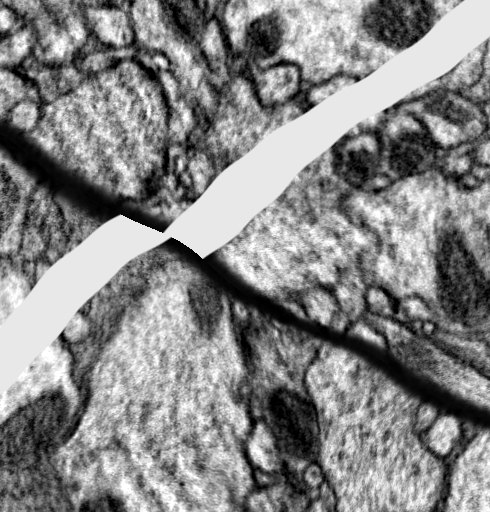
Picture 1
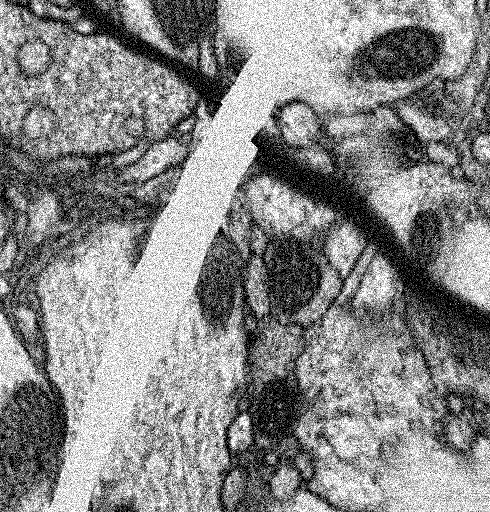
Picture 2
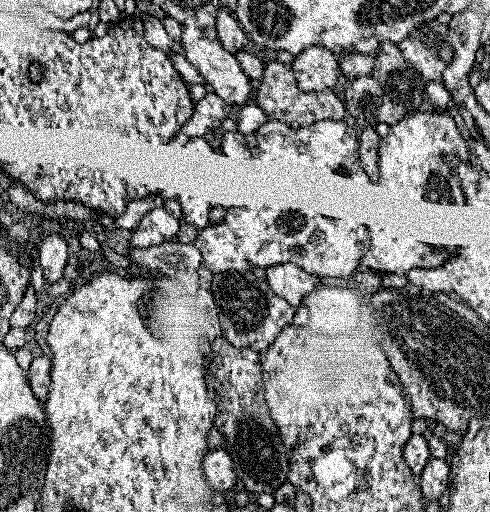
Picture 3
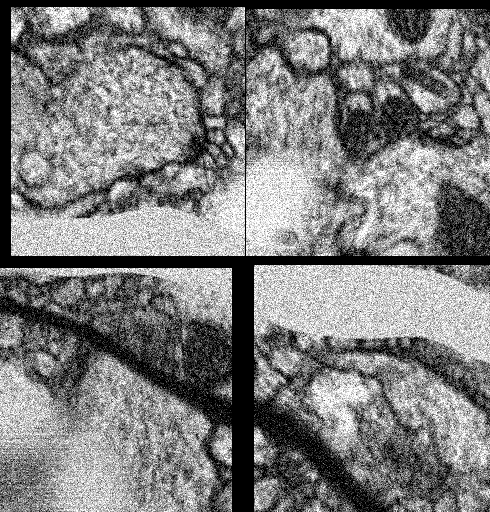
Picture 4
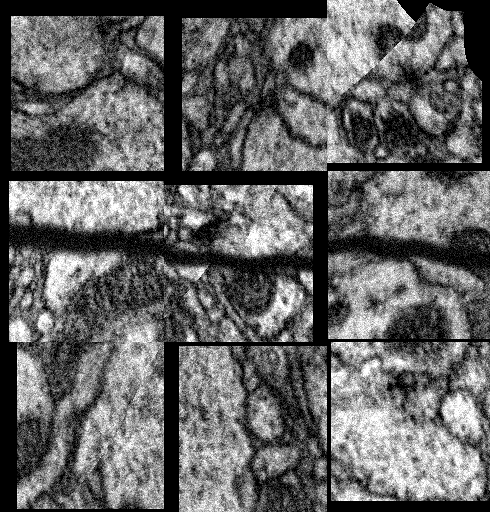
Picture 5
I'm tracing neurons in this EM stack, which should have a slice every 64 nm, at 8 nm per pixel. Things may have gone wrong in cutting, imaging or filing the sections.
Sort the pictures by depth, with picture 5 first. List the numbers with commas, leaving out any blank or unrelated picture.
5, 4, 1, 2, 3

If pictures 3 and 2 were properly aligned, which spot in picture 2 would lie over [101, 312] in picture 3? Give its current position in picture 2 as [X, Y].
[87, 256]

